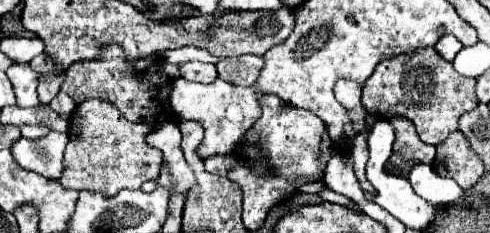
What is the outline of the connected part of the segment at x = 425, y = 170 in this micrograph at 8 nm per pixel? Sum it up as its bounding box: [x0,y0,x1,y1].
[408,165,466,205]

